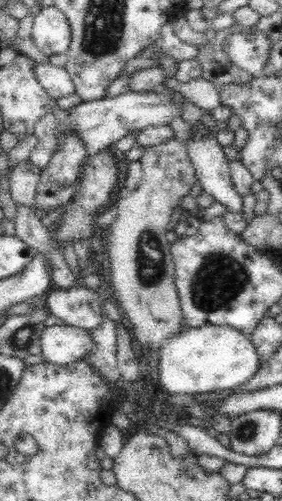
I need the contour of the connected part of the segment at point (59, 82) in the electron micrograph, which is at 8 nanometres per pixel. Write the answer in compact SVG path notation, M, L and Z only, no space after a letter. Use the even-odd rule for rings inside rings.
M51 62L33 63L33 74L44 91L54 100L75 93L72 76L65 67L55 66Z

